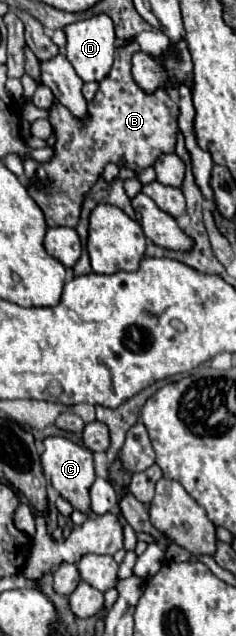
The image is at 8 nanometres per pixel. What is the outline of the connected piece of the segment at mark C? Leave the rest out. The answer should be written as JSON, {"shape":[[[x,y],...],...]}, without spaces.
{"shape":[[[49,436],[43,440],[43,454],[41,454],[41,466],[43,472],[49,476],[53,488],[65,498],[69,500],[75,508],[79,508],[81,512],[89,512],[89,500],[87,500],[87,488],[93,484],[95,480],[95,470],[93,470],[93,452],[85,446],[75,444],[69,438],[63,436]]]}

